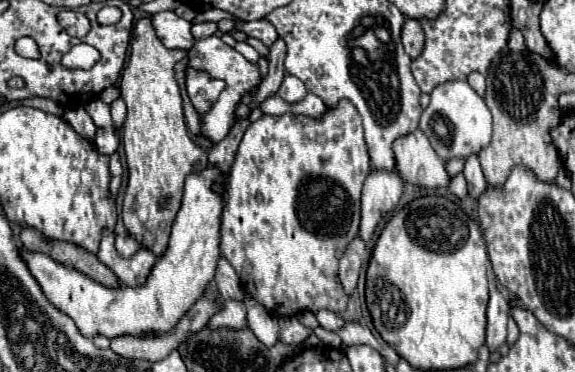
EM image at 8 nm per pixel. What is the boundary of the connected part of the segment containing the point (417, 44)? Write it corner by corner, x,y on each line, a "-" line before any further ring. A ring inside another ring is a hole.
411,18
405,20
405,24
403,24
403,46
405,46
405,52
413,60
423,52
425,36
423,36
423,28
417,20
411,20

